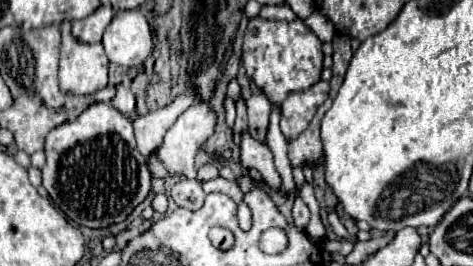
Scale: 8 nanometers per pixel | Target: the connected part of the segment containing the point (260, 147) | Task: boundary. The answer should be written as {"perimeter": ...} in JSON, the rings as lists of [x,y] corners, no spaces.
{"perimeter":[[[250,130],[242,132],[240,140],[240,166],[242,168],[256,168],[262,174],[262,180],[268,188],[280,188],[280,176],[274,168],[274,156],[266,142],[254,140]]]}

